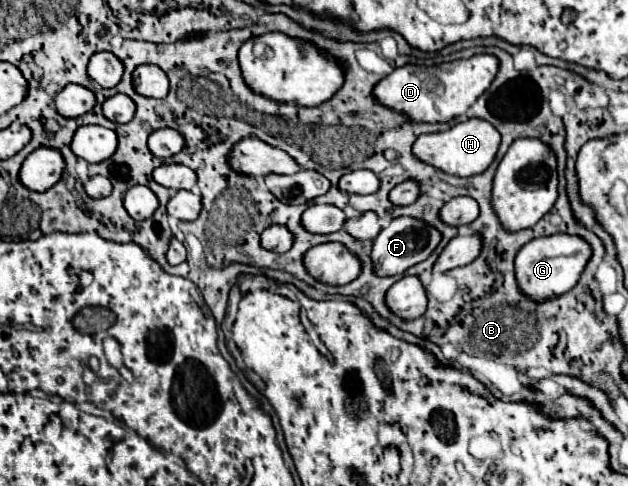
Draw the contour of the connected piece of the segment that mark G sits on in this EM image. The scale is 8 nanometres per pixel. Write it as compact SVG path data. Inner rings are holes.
M554 234L548 238L530 240L528 244L524 244L524 248L520 248L514 260L518 288L520 292L524 292L524 296L536 300L538 304L540 300L552 300L576 286L588 260L590 260L590 246L578 236Z

